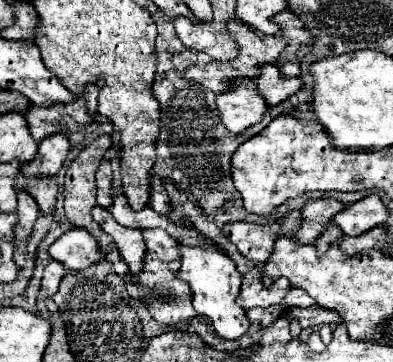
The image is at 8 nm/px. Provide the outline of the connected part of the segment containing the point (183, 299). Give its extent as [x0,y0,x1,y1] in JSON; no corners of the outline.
[126,252,196,324]

